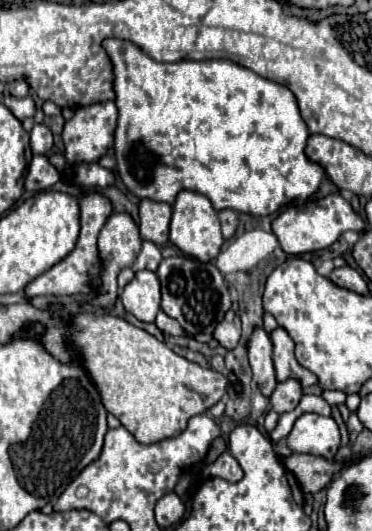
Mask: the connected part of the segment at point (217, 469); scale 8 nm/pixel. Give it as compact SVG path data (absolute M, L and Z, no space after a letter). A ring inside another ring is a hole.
M222 453L212 465L208 465L206 469L204 469L204 475L206 477L222 477L222 479L226 479L226 481L230 481L230 483L238 483L242 477L244 477L244 471L242 471L242 467L238 465L238 461L230 455L230 453Z

